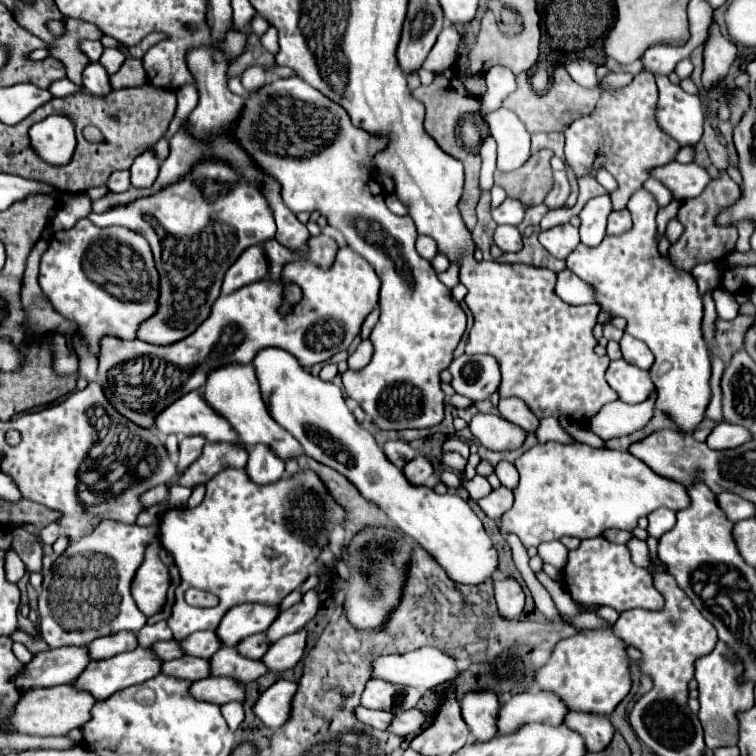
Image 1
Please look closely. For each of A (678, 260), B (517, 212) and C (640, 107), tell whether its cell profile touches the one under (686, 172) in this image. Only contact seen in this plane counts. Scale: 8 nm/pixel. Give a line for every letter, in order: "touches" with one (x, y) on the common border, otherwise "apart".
A: touches (699, 194)
B: apart
C: touches (661, 166)

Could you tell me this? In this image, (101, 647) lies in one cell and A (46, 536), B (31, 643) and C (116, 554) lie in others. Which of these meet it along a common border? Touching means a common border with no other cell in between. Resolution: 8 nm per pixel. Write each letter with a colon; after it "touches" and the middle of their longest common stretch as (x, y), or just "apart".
A: apart
B: apart
C: touches (111, 634)

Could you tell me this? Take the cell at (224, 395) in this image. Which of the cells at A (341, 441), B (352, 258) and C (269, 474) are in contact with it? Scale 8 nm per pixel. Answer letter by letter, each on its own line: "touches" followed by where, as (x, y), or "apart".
A: touches (270, 413)
B: touches (220, 366)
C: touches (270, 448)

